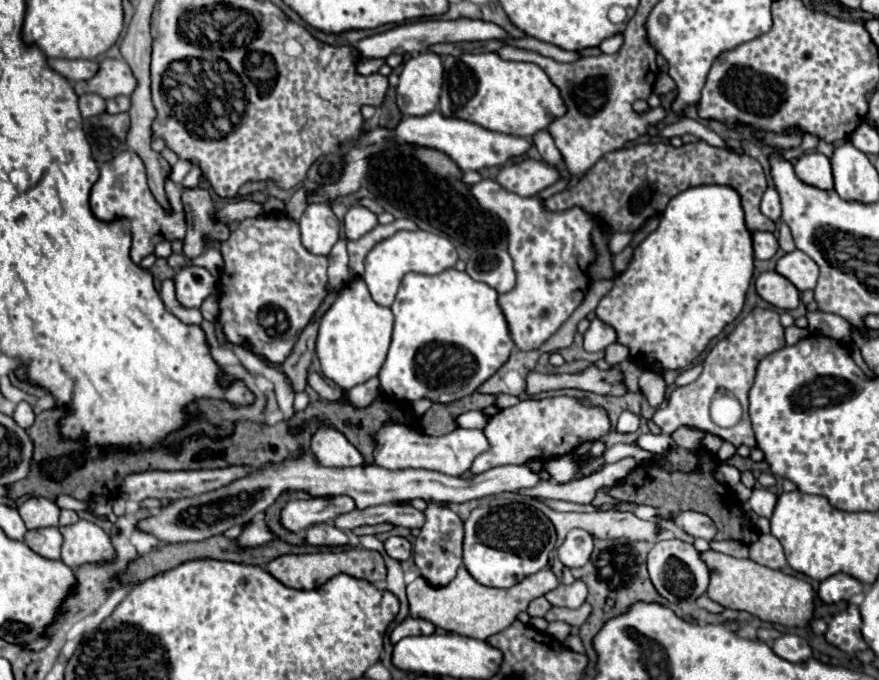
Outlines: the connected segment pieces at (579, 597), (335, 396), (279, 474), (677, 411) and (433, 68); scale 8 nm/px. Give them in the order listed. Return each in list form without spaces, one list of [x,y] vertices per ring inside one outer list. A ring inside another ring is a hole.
[[[576,580],[572,586],[560,584],[556,590],[548,592],[546,600],[560,608],[580,608],[586,602],[586,584],[582,580]]]
[[[310,372],[308,374],[308,384],[324,398],[324,400],[328,400],[328,402],[336,402],[336,400],[342,400],[344,398],[344,392],[340,390],[340,388],[336,388],[336,386],[330,386],[320,374],[316,374],[316,372]]]
[[[312,452],[302,458],[286,460],[276,466],[262,466],[258,472],[244,480],[236,480],[228,488],[220,488],[216,492],[206,492],[192,498],[180,498],[170,502],[160,510],[158,516],[150,516],[142,520],[140,530],[154,534],[166,542],[190,542],[190,540],[206,540],[216,534],[224,534],[228,528],[236,524],[246,524],[258,512],[264,512],[282,492],[288,490],[306,490],[312,496],[350,496],[356,502],[356,508],[368,508],[376,504],[390,504],[398,500],[434,500],[434,502],[468,502],[500,492],[516,492],[520,488],[532,488],[538,482],[538,476],[522,464],[506,464],[490,468],[482,474],[472,476],[470,480],[454,478],[434,470],[386,470],[376,464],[364,464],[360,468],[324,468],[316,464]]]
[[[762,308],[752,310],[740,324],[736,324],[736,328],[724,340],[720,340],[708,352],[704,366],[702,366],[702,374],[692,384],[676,388],[670,396],[670,402],[666,402],[664,406],[660,406],[656,410],[654,422],[662,428],[664,434],[672,434],[680,426],[692,426],[692,428],[698,428],[704,432],[712,432],[734,446],[746,444],[746,446],[754,448],[756,440],[754,440],[754,432],[750,426],[750,418],[748,418],[748,390],[754,382],[754,372],[756,372],[760,358],[764,358],[766,354],[782,348],[782,346],[784,346],[784,326],[780,324],[778,312],[762,310]],[[720,388],[734,394],[740,400],[742,410],[744,410],[742,420],[732,428],[720,428],[710,418],[710,402]]]
[[[432,52],[410,56],[400,74],[396,88],[396,102],[402,114],[426,116],[430,114],[440,98],[444,81],[444,66],[441,57]]]

